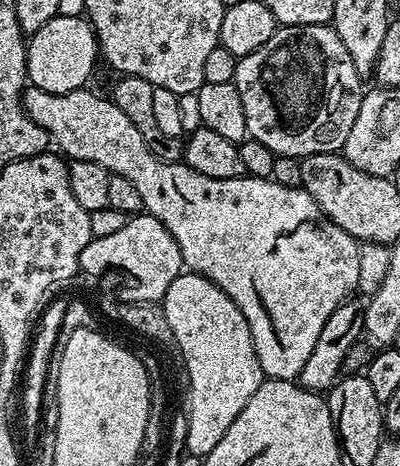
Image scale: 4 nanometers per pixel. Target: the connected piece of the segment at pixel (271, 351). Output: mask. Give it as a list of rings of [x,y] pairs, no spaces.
[[[33,86],[22,89],[22,109],[58,144],[57,151],[70,160],[87,160],[104,166],[111,176],[123,176],[136,186],[143,209],[156,217],[166,227],[168,234],[176,238],[180,246],[182,263],[187,269],[208,278],[244,314],[248,330],[252,330],[252,342],[256,346],[256,358],[262,367],[263,377],[272,380],[297,381],[304,362],[324,330],[324,322],[345,302],[355,295],[360,282],[360,244],[336,222],[332,222],[316,206],[314,199],[300,188],[280,186],[273,178],[261,176],[237,176],[236,178],[208,178],[196,174],[185,162],[166,164],[157,160],[148,150],[140,130],[132,126],[128,114],[116,106],[113,99],[97,96],[86,88],[77,88],[68,94],[48,94]]]

